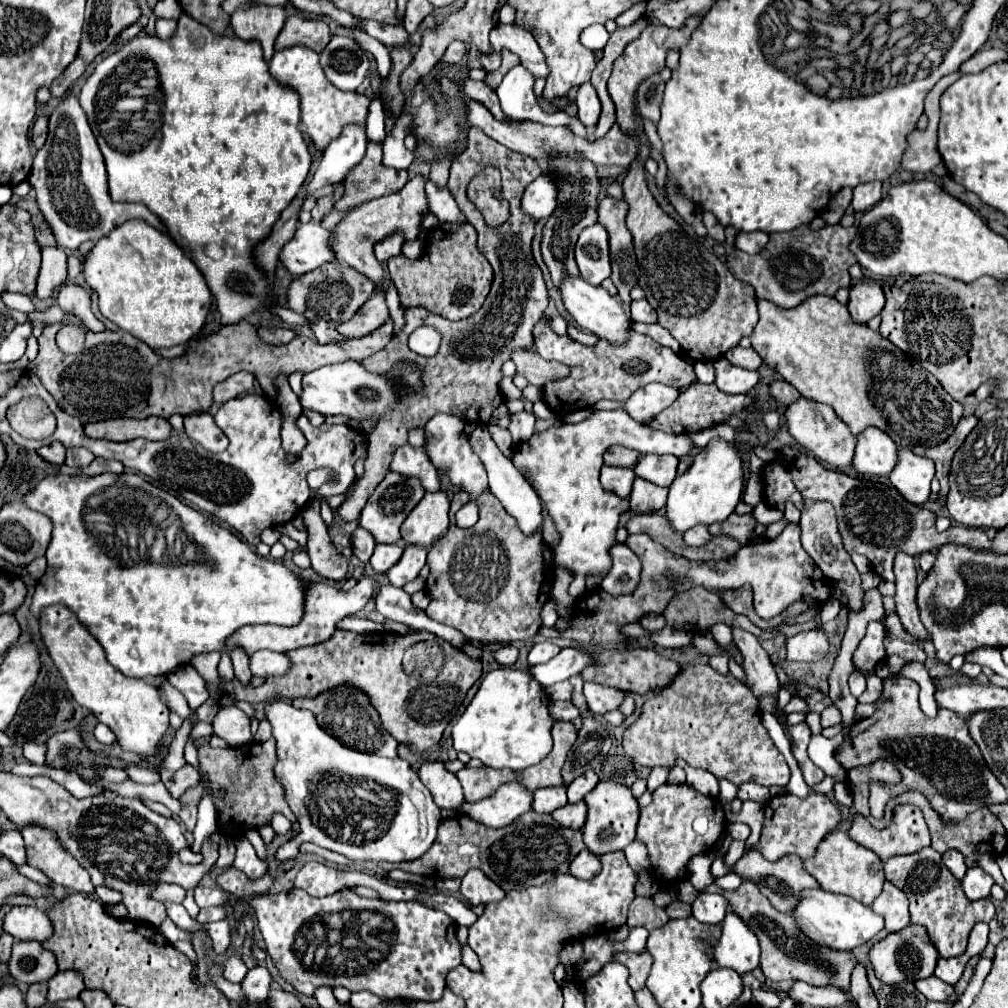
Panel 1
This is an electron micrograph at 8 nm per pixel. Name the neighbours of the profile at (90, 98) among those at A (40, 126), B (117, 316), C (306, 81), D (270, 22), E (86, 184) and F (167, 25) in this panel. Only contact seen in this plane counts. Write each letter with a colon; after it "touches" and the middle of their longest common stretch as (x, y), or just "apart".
A: apart
B: touches (195, 265)
C: touches (292, 88)
D: touches (258, 42)
E: touches (107, 174)
F: touches (171, 36)

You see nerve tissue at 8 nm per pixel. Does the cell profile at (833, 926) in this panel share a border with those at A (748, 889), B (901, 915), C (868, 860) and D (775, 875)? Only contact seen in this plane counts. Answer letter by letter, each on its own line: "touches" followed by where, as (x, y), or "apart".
A: touches (814, 941)
B: touches (879, 914)
C: touches (845, 895)
D: touches (799, 897)

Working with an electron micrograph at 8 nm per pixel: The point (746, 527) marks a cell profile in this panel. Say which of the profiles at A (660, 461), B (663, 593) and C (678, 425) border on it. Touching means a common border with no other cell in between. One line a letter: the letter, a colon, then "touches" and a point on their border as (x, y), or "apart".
A: apart
B: touches (755, 544)
C: apart

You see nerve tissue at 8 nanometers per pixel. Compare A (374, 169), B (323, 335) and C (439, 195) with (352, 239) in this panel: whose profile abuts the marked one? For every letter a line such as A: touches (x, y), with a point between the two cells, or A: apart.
A: touches (378, 197)
B: touches (357, 270)
C: touches (427, 196)

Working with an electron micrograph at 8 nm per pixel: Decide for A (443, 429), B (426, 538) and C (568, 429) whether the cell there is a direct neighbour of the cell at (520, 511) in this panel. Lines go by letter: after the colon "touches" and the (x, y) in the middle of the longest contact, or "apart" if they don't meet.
A: touches (479, 459)
B: apart
C: touches (534, 490)

